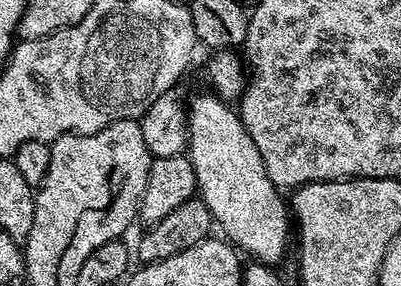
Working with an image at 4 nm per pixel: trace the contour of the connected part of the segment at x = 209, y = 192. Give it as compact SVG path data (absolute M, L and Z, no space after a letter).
M219 95L212 97L196 97L187 106L188 114L188 147L186 156L192 162L196 176L196 188L199 200L206 203L212 212L212 220L219 232L241 254L255 259L261 265L279 266L285 260L284 252L288 249L288 221L290 225L290 209L282 198L281 190L266 175L266 163L262 163L262 155L258 155L258 147L254 147L254 139L246 131L239 112L232 109L227 100Z

